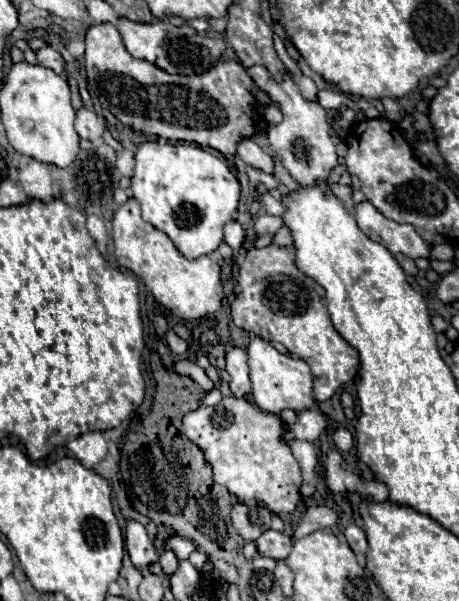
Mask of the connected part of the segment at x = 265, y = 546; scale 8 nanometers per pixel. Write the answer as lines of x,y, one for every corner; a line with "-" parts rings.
267,530
255,540
255,544
257,544
259,554
269,556
273,560
285,560
293,548
293,538
287,536
285,532

